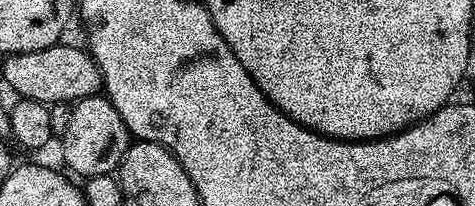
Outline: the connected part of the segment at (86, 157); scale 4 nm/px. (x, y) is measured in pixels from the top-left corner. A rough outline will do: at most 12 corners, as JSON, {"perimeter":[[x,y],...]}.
{"perimeter":[[104,96],[85,98],[60,139],[82,179],[113,174],[131,145]]}

